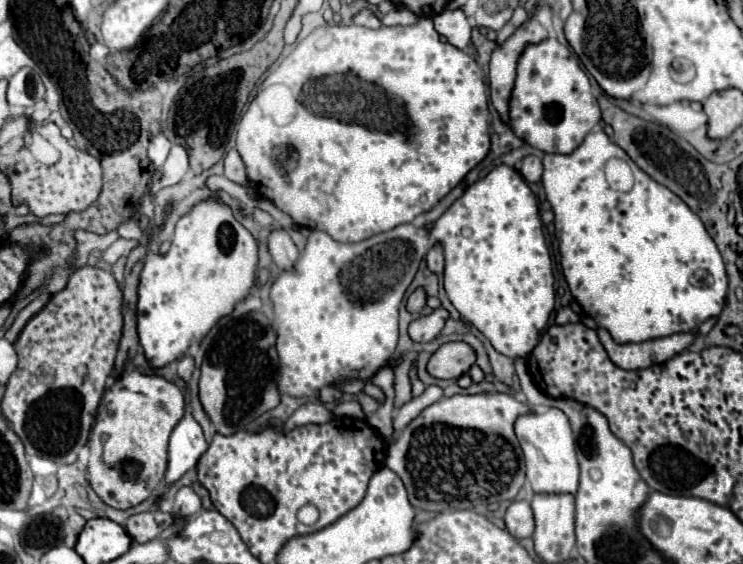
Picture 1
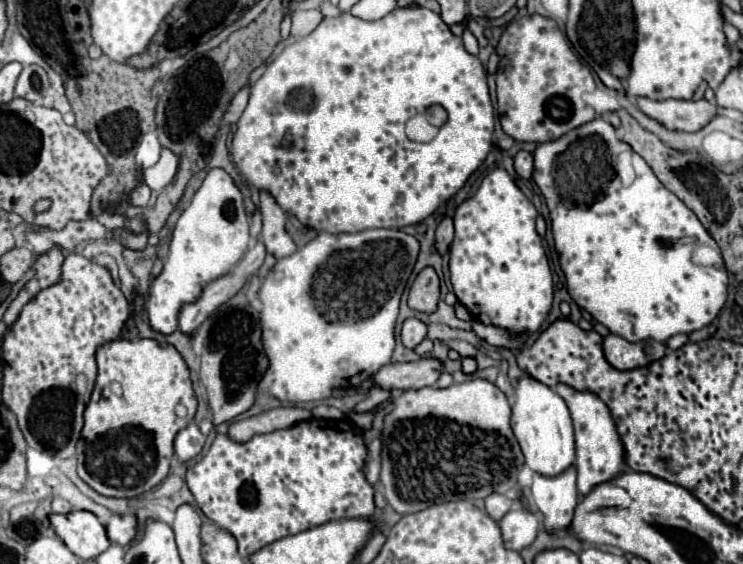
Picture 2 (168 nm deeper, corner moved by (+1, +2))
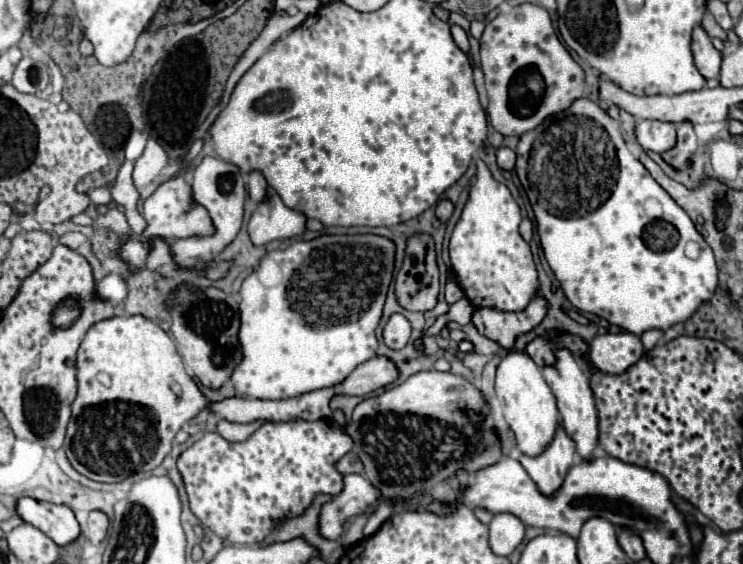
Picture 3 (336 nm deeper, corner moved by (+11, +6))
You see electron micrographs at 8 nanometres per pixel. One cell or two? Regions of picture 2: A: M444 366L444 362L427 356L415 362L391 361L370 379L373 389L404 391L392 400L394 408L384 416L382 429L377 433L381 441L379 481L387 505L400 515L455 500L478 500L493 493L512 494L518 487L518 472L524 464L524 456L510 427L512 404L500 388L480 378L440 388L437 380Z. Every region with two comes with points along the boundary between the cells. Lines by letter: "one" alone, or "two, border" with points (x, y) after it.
A: two, border (436, 385), (426, 385), (418, 389), (406, 389), (404, 391)

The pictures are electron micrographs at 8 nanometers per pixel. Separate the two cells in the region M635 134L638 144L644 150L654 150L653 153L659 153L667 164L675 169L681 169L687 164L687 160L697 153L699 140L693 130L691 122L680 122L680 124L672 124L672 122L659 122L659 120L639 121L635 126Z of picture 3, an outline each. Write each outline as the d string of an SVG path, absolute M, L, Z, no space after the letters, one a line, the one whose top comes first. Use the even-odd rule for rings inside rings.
M659 120L639 121L635 126L638 144L644 150L654 150L653 153L663 153L676 144L677 125L672 122L659 122Z
M680 122L677 124L676 144L660 155L667 164L675 169L681 169L687 164L687 160L694 153L697 153L698 147L699 140L693 130L693 124L691 122Z

